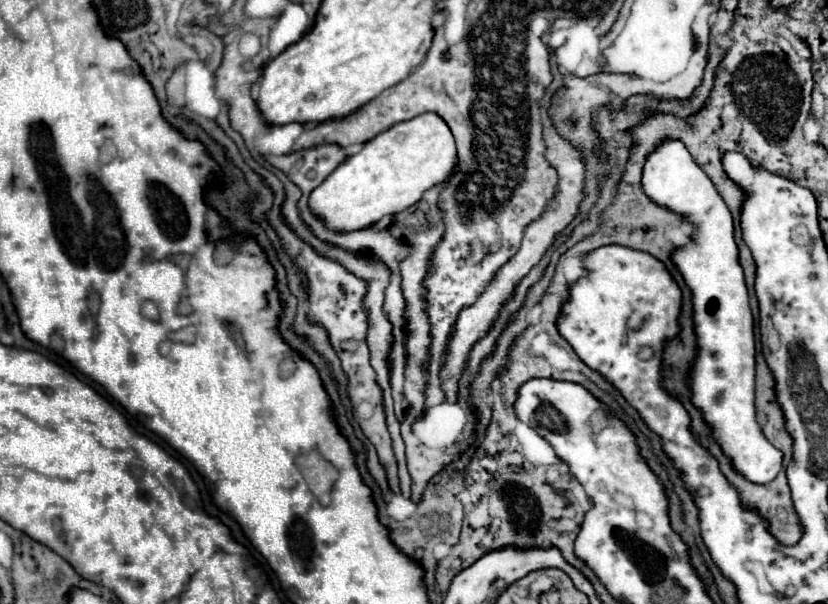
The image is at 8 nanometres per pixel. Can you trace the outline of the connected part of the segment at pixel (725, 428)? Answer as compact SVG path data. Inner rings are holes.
M665 137L647 155L641 189L655 205L667 207L693 227L689 241L671 253L671 261L691 289L693 299L697 355L685 377L691 389L691 403L701 411L703 421L711 427L713 441L729 457L733 469L747 481L765 485L777 477L783 453L765 439L755 415L754 318L733 239L731 213L679 139ZM681 253L693 253L693 257L681 257Z

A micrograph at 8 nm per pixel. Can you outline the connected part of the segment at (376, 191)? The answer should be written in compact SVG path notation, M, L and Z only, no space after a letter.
M423 113L379 133L375 139L367 141L359 153L343 161L311 191L309 209L331 231L359 231L417 203L423 191L443 183L453 173L455 163L455 141L447 123L435 113Z

